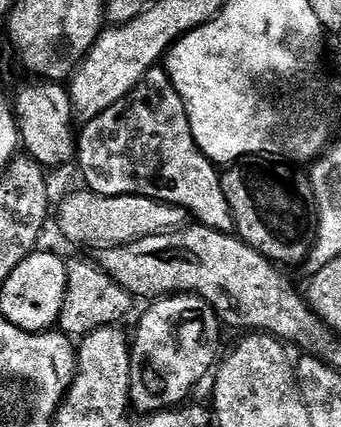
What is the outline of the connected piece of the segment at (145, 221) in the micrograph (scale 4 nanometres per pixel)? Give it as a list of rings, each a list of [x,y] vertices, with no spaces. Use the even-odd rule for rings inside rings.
[[[89,189],[81,190],[68,194],[54,213],[59,233],[70,241],[95,247],[129,245],[132,241],[175,230],[181,224],[182,213],[175,205],[134,195],[107,197]]]

